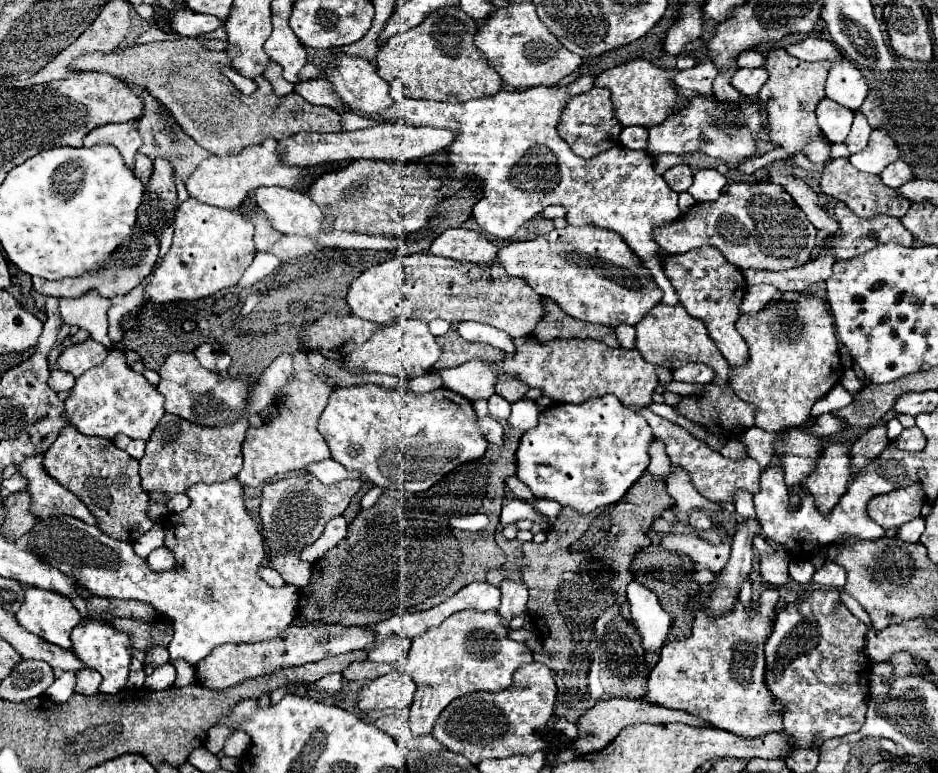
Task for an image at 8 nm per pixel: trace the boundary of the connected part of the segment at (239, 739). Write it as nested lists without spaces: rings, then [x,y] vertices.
[[[232,732],[228,738],[226,738],[226,744],[222,748],[222,754],[224,756],[242,756],[242,752],[250,746],[250,736],[246,732]]]

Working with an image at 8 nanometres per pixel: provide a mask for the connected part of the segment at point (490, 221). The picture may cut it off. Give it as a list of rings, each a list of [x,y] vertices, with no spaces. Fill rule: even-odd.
[[[591,75],[580,76],[570,84],[564,86],[538,86],[538,88],[526,88],[526,90],[500,90],[498,94],[490,98],[480,98],[472,102],[462,104],[450,104],[450,102],[434,102],[434,100],[394,100],[392,106],[380,110],[380,118],[384,122],[402,120],[404,124],[410,124],[414,128],[418,126],[434,126],[434,128],[450,128],[456,132],[456,138],[450,146],[446,146],[448,154],[448,178],[460,178],[460,176],[474,176],[482,184],[482,198],[474,206],[472,216],[476,218],[478,226],[502,240],[510,240],[516,234],[516,228],[520,228],[524,222],[528,222],[532,216],[540,214],[550,204],[560,204],[566,208],[566,222],[572,226],[600,226],[608,228],[622,236],[622,240],[630,246],[630,250],[650,268],[650,274],[654,276],[654,282],[658,288],[662,288],[662,302],[664,304],[678,304],[676,290],[672,288],[670,280],[666,278],[660,262],[660,248],[654,242],[654,232],[662,224],[670,224],[680,214],[678,210],[678,194],[664,182],[660,174],[654,172],[654,160],[648,156],[648,152],[640,150],[628,150],[622,146],[614,146],[590,160],[584,160],[576,156],[570,146],[558,136],[558,120],[562,116],[562,110],[566,108],[568,98],[578,96],[582,92],[589,91],[595,82]]]

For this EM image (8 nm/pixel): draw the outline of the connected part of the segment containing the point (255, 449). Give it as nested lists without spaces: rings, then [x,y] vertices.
[[[294,380],[286,388],[288,398],[276,402],[276,408],[280,412],[278,418],[274,418],[272,422],[260,428],[248,428],[246,440],[242,444],[244,468],[238,474],[238,482],[242,486],[256,488],[268,482],[276,474],[288,474],[288,472],[304,468],[310,462],[320,462],[330,458],[326,440],[322,440],[322,434],[318,432],[318,418],[334,388],[336,386],[334,384],[328,386],[326,380],[316,380],[316,382]]]

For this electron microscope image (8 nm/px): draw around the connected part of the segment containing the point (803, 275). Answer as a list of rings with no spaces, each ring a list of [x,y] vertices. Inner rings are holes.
[[[822,254],[808,264],[786,272],[768,272],[768,270],[744,270],[746,282],[752,284],[774,284],[780,292],[806,292],[812,284],[826,280],[832,274],[834,256]]]

